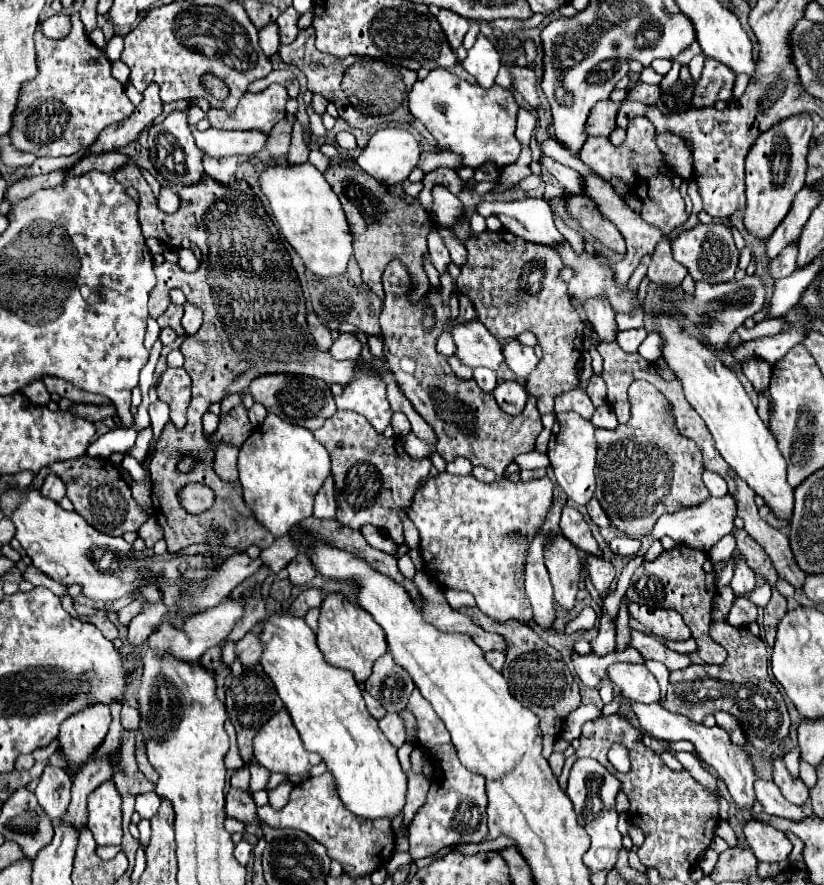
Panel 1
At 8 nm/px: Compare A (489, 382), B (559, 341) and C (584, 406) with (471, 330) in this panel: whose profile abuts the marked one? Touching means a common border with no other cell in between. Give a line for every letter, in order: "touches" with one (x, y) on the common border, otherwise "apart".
A: touches (486, 367)
B: touches (488, 330)
C: apart

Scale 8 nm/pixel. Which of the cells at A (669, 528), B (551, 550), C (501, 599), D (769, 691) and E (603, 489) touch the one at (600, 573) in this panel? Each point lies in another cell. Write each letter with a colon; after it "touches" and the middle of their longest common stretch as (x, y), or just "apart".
A: apart
B: touches (581, 561)
C: apart
D: apart
E: apart

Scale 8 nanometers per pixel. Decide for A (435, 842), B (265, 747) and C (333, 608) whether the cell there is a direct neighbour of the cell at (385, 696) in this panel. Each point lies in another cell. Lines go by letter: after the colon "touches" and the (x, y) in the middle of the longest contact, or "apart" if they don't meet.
A: touches (408, 698)
B: apart
C: touches (373, 665)

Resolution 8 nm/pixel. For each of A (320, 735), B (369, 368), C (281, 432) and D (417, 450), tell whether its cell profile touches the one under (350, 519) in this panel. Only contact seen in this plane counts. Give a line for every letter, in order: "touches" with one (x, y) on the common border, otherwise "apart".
A: apart
B: touches (363, 416)
C: touches (325, 450)
D: touches (410, 454)

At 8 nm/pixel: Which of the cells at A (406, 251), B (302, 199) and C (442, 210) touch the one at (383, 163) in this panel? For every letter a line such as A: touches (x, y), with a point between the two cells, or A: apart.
A: touches (378, 180)
B: apart
C: apart

